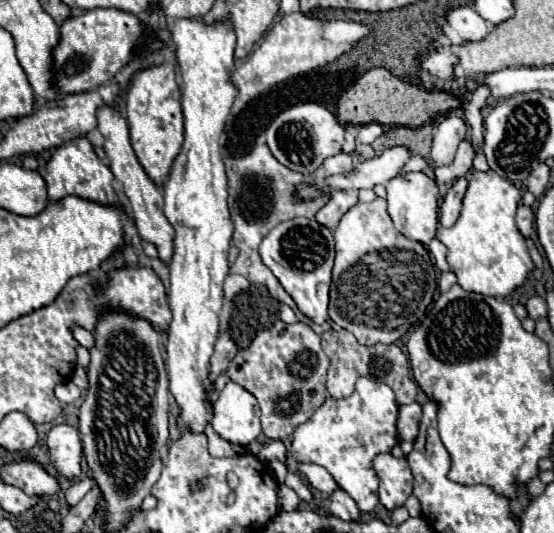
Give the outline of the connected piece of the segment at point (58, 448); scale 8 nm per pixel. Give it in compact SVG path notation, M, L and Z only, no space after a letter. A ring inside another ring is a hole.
M56 425L48 433L48 453L50 459L60 473L60 477L72 481L80 477L80 461L82 461L82 441L74 427Z

